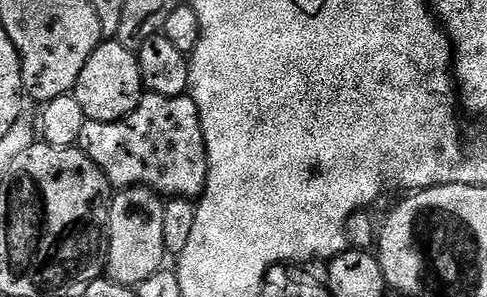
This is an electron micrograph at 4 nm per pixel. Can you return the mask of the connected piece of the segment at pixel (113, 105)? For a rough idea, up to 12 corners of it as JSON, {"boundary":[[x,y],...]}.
{"boundary":[[105,40],[74,91],[89,122],[117,122],[145,93],[135,53]]}

